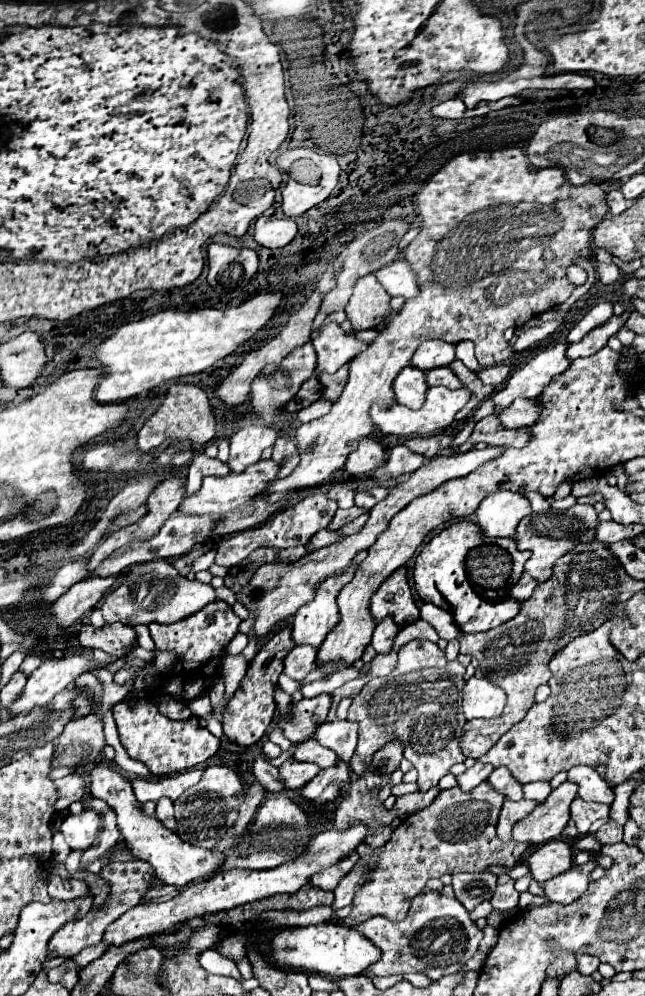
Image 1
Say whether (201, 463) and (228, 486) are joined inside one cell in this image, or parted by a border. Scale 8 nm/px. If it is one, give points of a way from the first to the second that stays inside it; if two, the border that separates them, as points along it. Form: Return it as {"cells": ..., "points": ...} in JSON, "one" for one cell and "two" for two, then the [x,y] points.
{"cells":"two","points":[[186,496],[196,495],[201,490],[203,481],[206,478],[210,478],[210,476],[216,478],[223,478],[229,475],[230,472]]}

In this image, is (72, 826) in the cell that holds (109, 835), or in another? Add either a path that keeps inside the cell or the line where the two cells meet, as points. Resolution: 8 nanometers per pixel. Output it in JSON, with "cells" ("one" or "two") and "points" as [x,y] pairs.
{"cells":"two","points":[[84,850],[94,845],[94,840],[102,827],[102,819],[99,812],[87,807]]}

